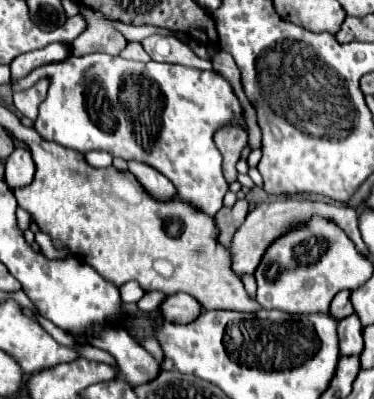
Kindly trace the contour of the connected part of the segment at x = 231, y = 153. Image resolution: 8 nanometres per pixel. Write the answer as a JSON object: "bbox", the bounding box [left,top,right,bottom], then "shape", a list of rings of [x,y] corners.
{"bbox":[213,124,247,184],"shape":[[[225,124],[223,128],[219,128],[215,132],[213,140],[215,140],[217,150],[223,156],[225,180],[231,184],[231,182],[235,182],[235,176],[237,176],[235,164],[239,160],[239,154],[247,146],[247,132],[235,124]]]}

